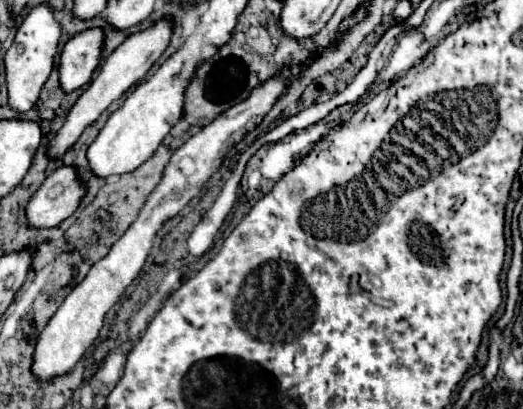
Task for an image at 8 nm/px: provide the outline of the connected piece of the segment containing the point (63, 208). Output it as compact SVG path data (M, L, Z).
M59 167L45 179L37 193L29 199L25 213L31 229L57 227L81 203L85 191L79 185L75 167Z

